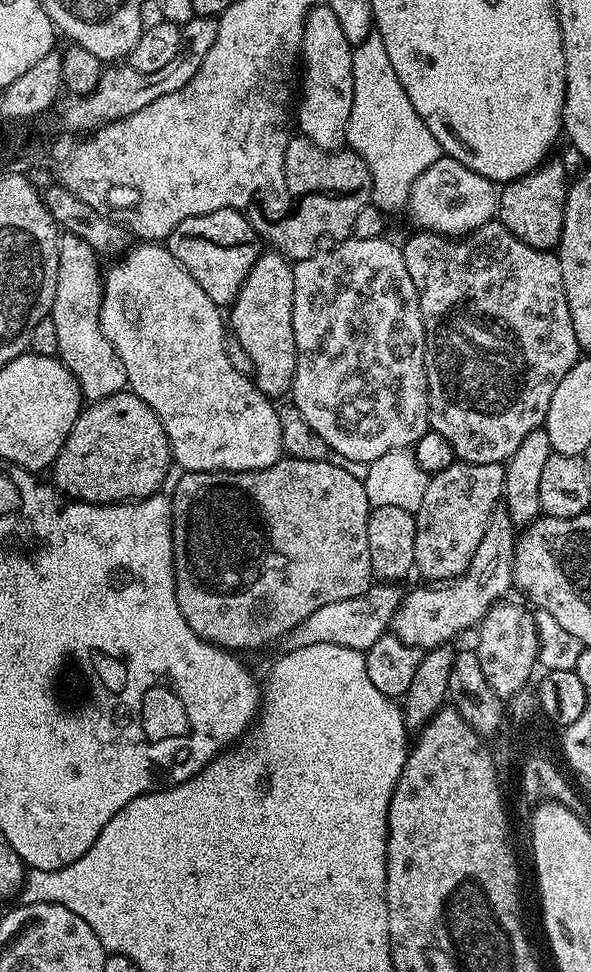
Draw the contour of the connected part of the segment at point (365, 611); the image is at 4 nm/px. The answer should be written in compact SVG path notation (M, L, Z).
M376 582L366 590L366 594L358 594L358 598L342 598L342 602L330 602L322 606L314 614L310 614L306 622L302 622L283 637L283 647L291 650L302 646L329 644L367 652L370 646L374 646L374 642L378 642L378 638L385 636L391 629L392 619L402 599L402 592L396 588L399 587L392 582Z

